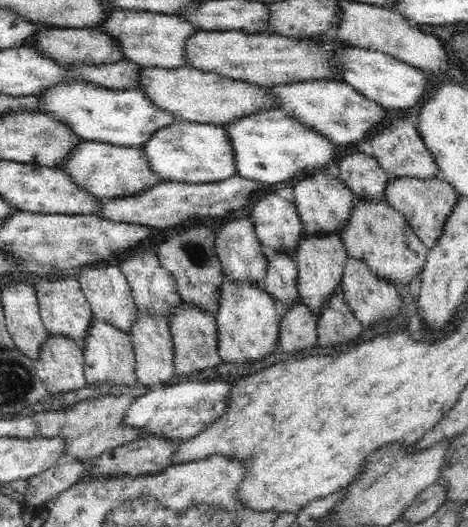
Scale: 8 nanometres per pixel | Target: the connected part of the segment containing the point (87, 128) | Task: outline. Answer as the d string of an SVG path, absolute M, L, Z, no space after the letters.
M84 81L58 83L46 89L42 95L37 95L42 102L41 111L44 114L61 121L81 139L106 142L109 144L139 147L157 129L180 121L165 111L154 106L142 92L137 89L117 91L99 87Z

